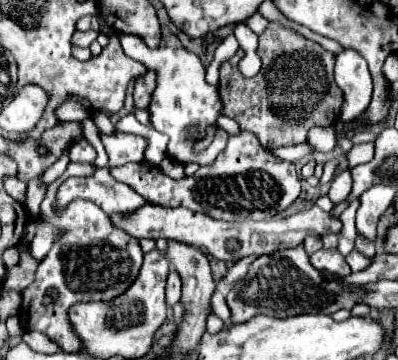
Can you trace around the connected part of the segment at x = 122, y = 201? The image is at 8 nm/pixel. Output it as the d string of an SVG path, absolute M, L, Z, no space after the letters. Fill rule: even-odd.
M96 168L88 178L68 178L56 192L56 208L64 210L72 200L90 200L104 208L106 214L128 216L138 208L150 204L138 192L134 192L124 182L118 182L110 176L108 168Z

